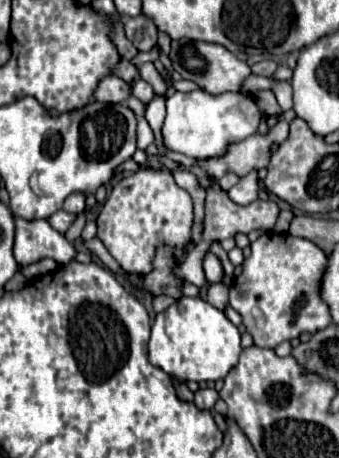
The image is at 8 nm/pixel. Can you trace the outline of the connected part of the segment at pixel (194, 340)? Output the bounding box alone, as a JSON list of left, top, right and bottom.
[149,296,241,382]

